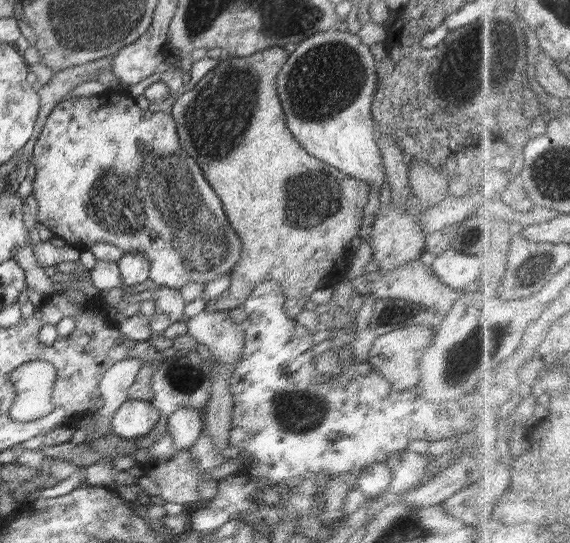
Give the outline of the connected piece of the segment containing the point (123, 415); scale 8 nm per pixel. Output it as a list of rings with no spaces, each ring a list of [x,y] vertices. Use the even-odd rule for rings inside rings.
[[[127,400],[111,419],[111,433],[126,440],[147,435],[159,421],[160,411],[150,402]]]

